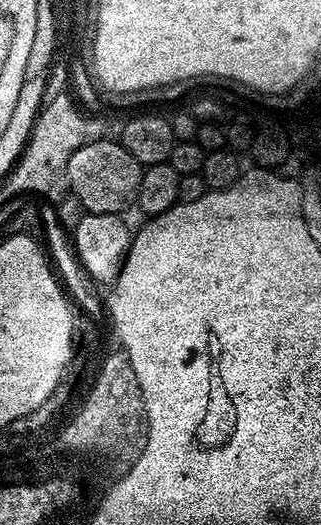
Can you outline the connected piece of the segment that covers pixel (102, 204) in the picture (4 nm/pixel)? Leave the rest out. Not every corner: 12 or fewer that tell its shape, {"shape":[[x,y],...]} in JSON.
{"shape":[[116,140],[73,158],[72,196],[90,213],[134,204],[142,166]]}

